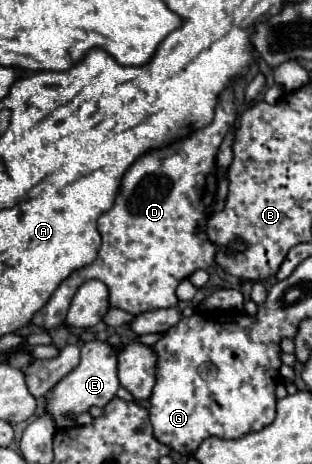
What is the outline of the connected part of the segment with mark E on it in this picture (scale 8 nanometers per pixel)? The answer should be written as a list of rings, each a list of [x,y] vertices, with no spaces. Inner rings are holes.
[[[92,340],[82,344],[80,350],[82,350],[80,364],[68,376],[64,376],[46,396],[46,412],[52,416],[56,428],[76,426],[76,420],[70,418],[70,414],[78,416],[88,412],[92,406],[106,406],[116,396],[116,390],[120,388],[116,376],[116,354],[106,342]]]

